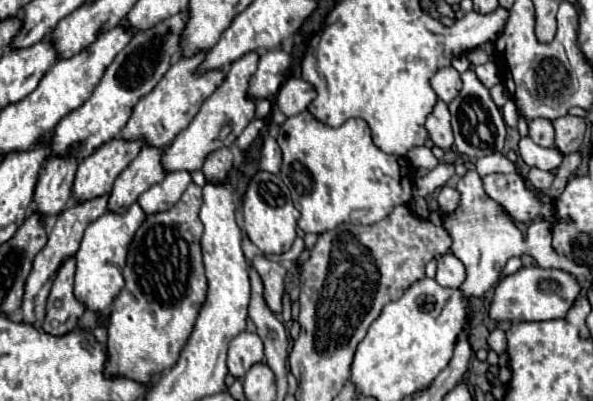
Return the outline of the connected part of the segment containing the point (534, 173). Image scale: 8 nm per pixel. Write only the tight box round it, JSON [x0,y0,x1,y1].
[529,167,557,191]

